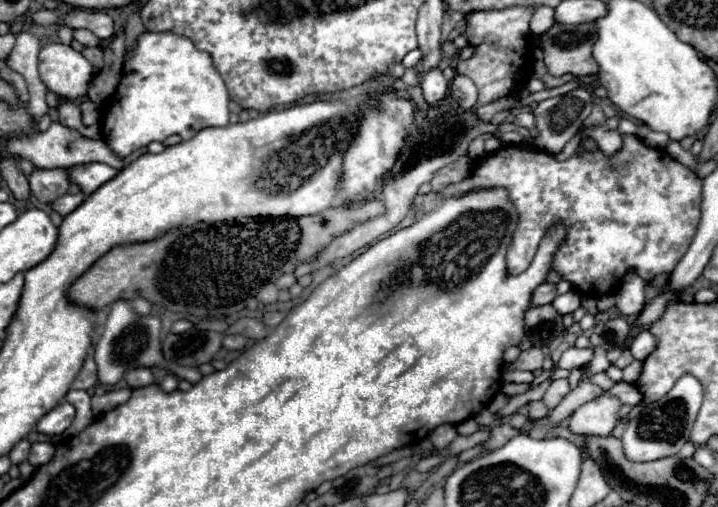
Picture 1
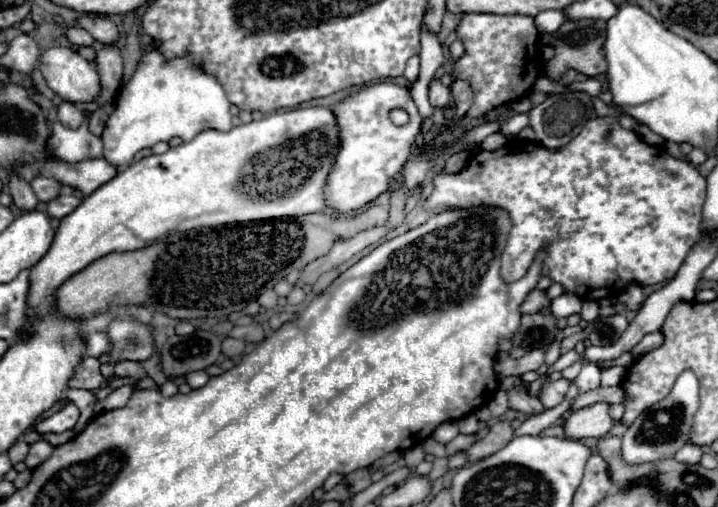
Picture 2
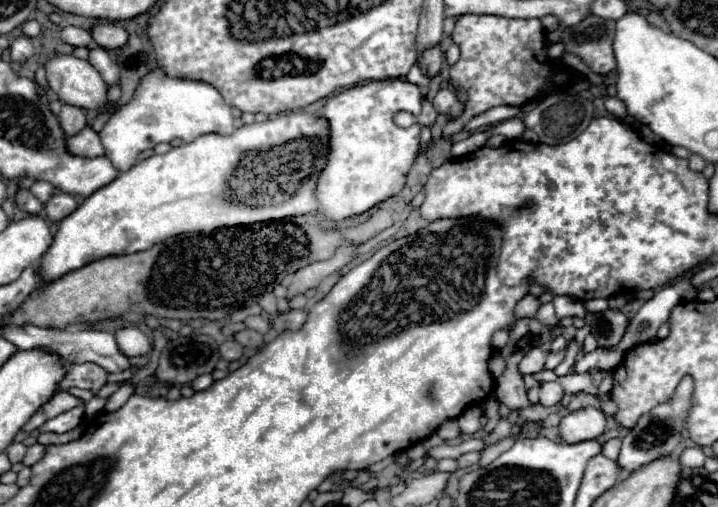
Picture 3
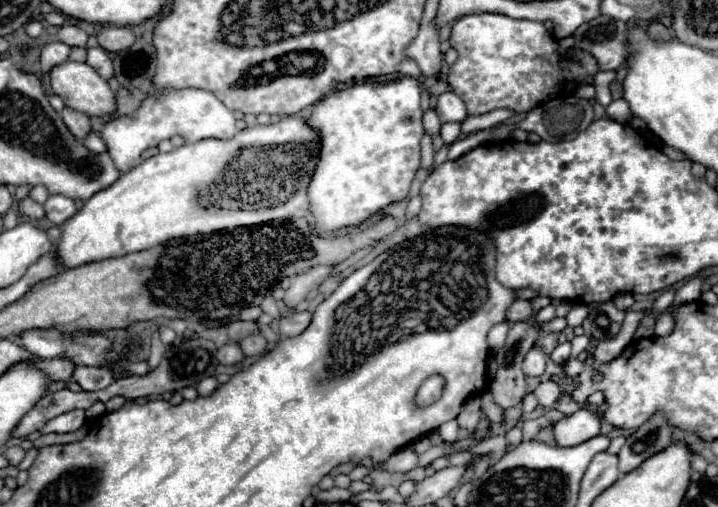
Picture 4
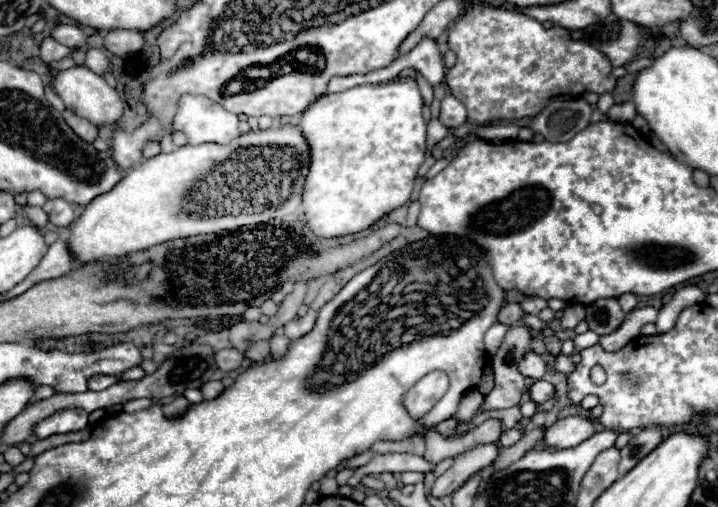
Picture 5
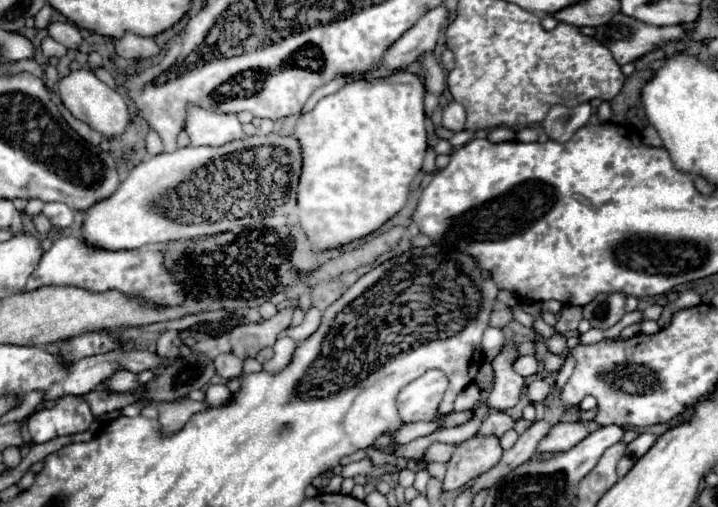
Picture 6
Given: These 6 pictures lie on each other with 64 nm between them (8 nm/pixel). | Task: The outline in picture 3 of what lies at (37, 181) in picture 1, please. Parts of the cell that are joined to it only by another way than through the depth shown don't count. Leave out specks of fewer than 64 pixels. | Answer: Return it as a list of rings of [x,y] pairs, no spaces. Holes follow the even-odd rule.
[[[38,180],[38,182],[34,182],[32,184],[32,188],[30,188],[30,192],[44,204],[44,202],[48,202],[48,198],[52,196],[52,186],[48,184],[48,182],[42,182],[42,180]]]

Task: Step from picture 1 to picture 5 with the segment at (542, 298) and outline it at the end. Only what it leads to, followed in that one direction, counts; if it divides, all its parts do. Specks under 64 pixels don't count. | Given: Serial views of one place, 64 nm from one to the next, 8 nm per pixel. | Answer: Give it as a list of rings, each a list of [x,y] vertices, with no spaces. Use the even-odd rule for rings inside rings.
[[[504,304],[500,314],[498,314],[498,322],[500,324],[506,324],[506,326],[512,326],[514,322],[518,322],[522,318],[522,308],[520,304]]]

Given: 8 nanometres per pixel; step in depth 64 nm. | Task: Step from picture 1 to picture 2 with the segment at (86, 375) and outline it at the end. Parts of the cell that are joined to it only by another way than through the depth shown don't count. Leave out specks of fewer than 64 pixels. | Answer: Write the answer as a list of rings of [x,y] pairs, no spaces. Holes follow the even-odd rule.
[[[84,358],[68,382],[70,388],[86,388],[92,392],[100,390],[104,384],[106,384],[106,378],[102,376],[100,362],[96,358]]]

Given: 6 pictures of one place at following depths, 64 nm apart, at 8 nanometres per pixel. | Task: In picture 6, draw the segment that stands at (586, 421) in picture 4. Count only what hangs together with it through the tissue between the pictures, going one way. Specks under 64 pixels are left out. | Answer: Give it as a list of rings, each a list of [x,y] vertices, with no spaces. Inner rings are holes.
[[[570,422],[570,424],[556,424],[552,426],[550,434],[538,444],[538,454],[554,454],[554,452],[566,452],[568,448],[574,448],[578,442],[582,442],[588,436],[588,430],[582,422]]]

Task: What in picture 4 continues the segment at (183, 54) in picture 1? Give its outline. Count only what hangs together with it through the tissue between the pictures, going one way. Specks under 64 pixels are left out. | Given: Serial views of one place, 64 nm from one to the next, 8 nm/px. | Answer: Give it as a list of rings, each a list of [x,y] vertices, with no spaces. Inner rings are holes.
[[[186,88],[186,90],[162,90],[160,96],[150,94],[142,106],[130,116],[130,118],[114,118],[108,122],[106,130],[104,130],[104,142],[108,146],[108,154],[114,160],[114,166],[120,168],[128,168],[132,170],[134,164],[140,162],[140,154],[150,148],[150,146],[158,146],[158,142],[172,138],[174,134],[180,134],[186,142],[200,142],[206,138],[218,138],[218,140],[230,140],[236,134],[236,118],[234,114],[210,92],[204,90],[194,90],[194,88]]]

